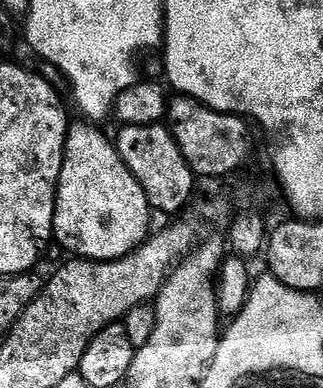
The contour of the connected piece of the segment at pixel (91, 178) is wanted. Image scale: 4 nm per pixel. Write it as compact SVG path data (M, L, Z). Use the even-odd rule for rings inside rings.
M88 122L73 123L68 129L68 141L64 147L64 161L60 181L56 187L56 213L52 223L55 243L65 253L86 260L121 260L140 247L148 239L152 209L141 183L122 162L115 143L99 132L99 127Z

